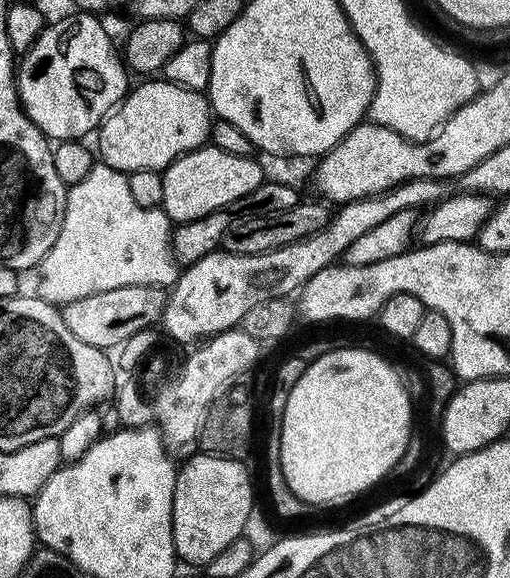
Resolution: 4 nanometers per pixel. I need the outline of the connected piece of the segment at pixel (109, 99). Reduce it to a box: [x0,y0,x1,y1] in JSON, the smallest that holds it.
[16,51,130,142]

